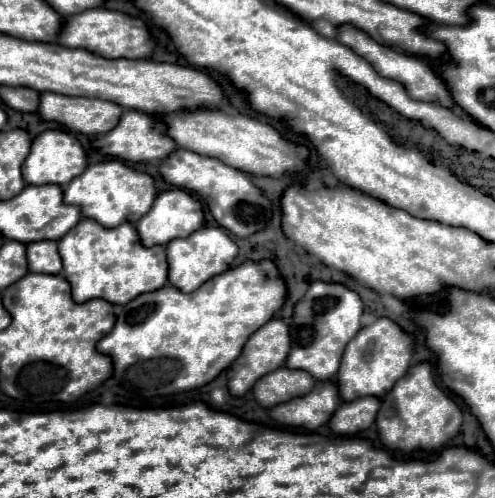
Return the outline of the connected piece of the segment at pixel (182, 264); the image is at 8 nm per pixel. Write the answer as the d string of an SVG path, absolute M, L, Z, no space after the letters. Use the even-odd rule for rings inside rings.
M202 227L194 231L190 237L172 239L166 245L166 253L168 253L168 281L180 291L192 293L210 277L226 271L236 259L238 247L222 227Z

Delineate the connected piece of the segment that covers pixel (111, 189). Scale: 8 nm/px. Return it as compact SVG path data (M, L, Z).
M106 159L100 163L90 165L82 175L70 181L64 189L64 201L70 205L80 205L82 215L96 219L104 227L116 227L124 221L136 221L140 215L148 213L152 207L152 199L156 199L156 183L154 177L134 167L126 165L120 159Z

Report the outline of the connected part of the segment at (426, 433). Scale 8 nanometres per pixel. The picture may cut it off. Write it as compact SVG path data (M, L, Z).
M428 361L412 365L396 387L382 397L382 407L376 417L378 433L388 449L412 451L412 449L438 449L450 441L462 425L460 407L436 385L434 371Z

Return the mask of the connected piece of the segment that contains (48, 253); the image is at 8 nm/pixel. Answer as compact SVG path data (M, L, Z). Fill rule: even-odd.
M40 241L28 245L28 267L32 273L62 273L62 259L58 253L58 241Z

